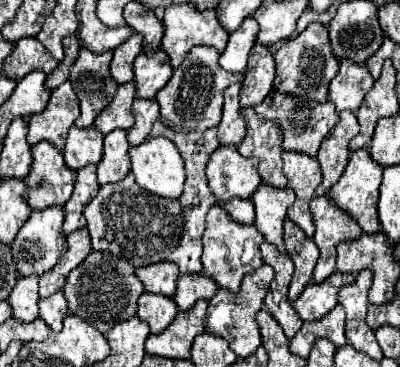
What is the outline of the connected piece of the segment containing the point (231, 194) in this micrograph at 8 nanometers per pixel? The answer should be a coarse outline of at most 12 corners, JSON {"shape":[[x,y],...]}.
{"shape":[[218,147],[206,167],[216,201],[250,199],[256,159]]}

